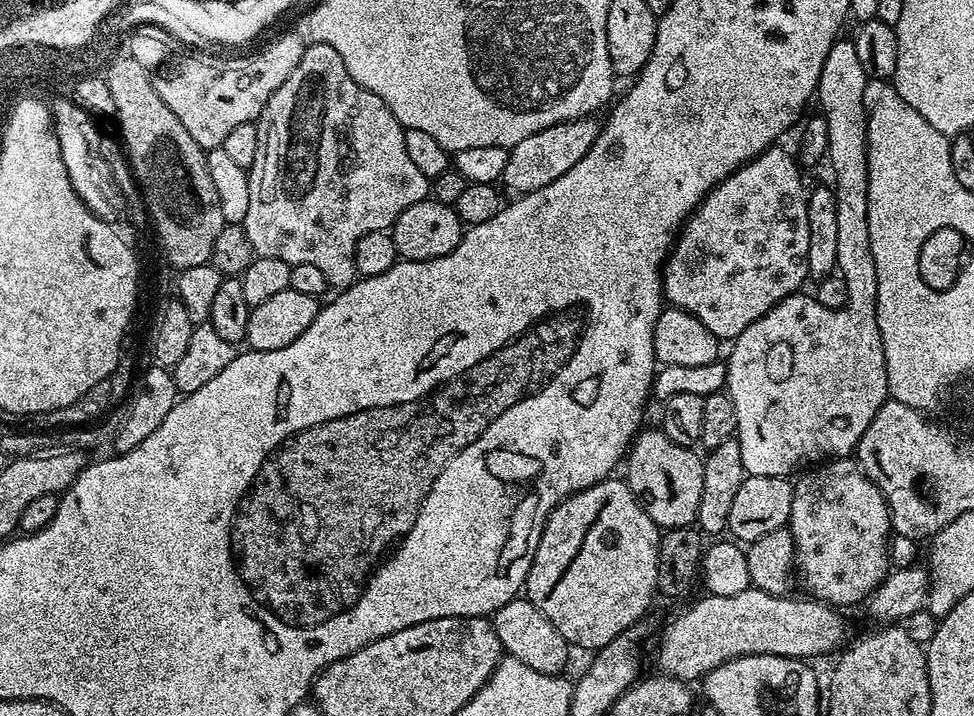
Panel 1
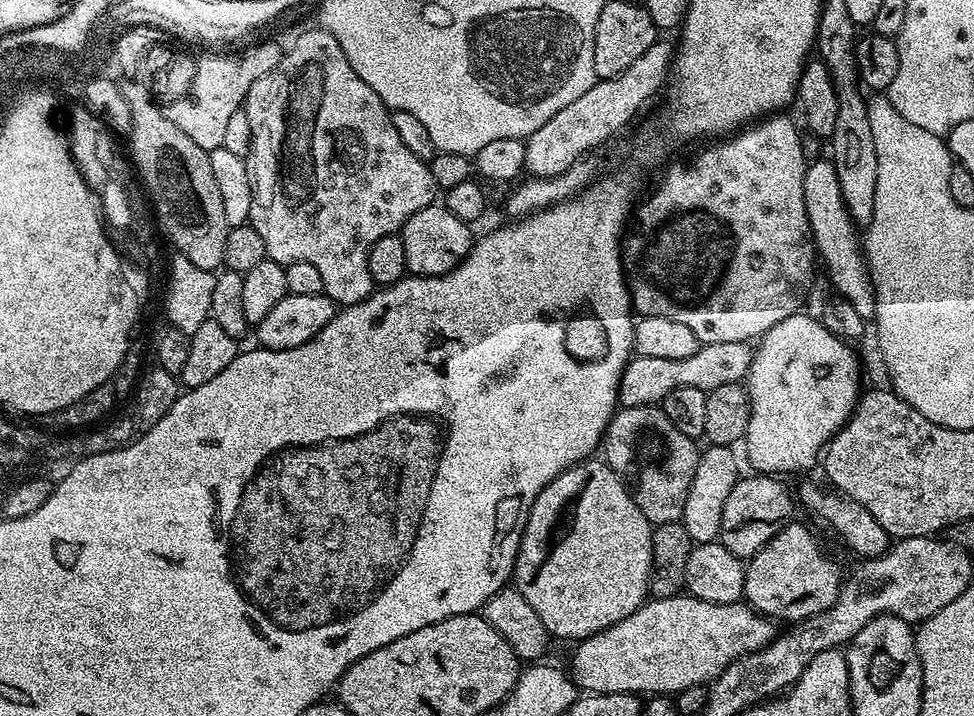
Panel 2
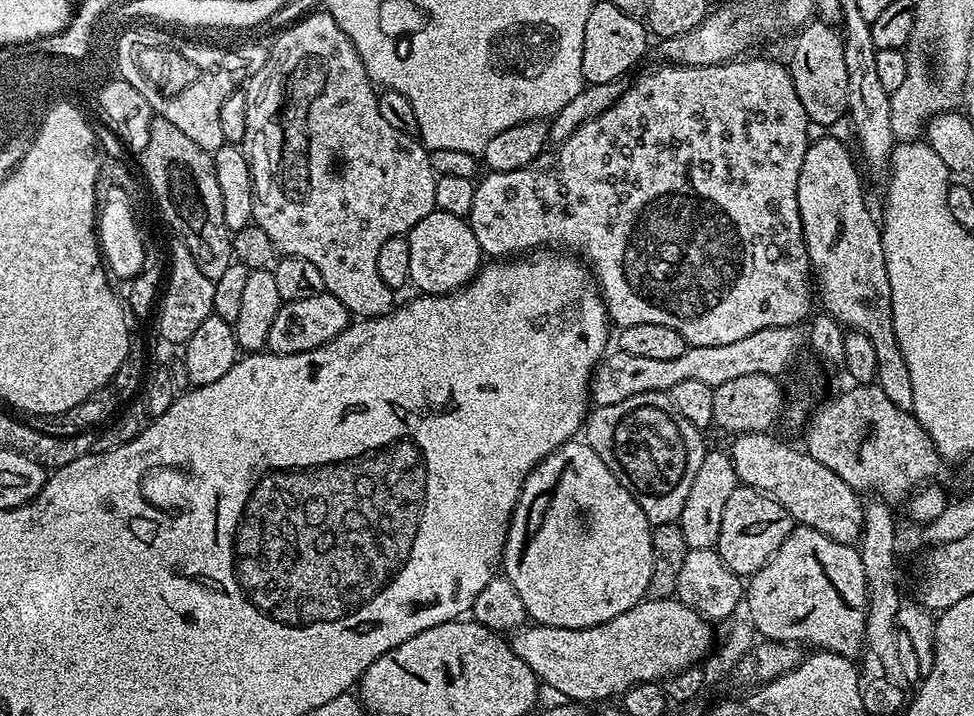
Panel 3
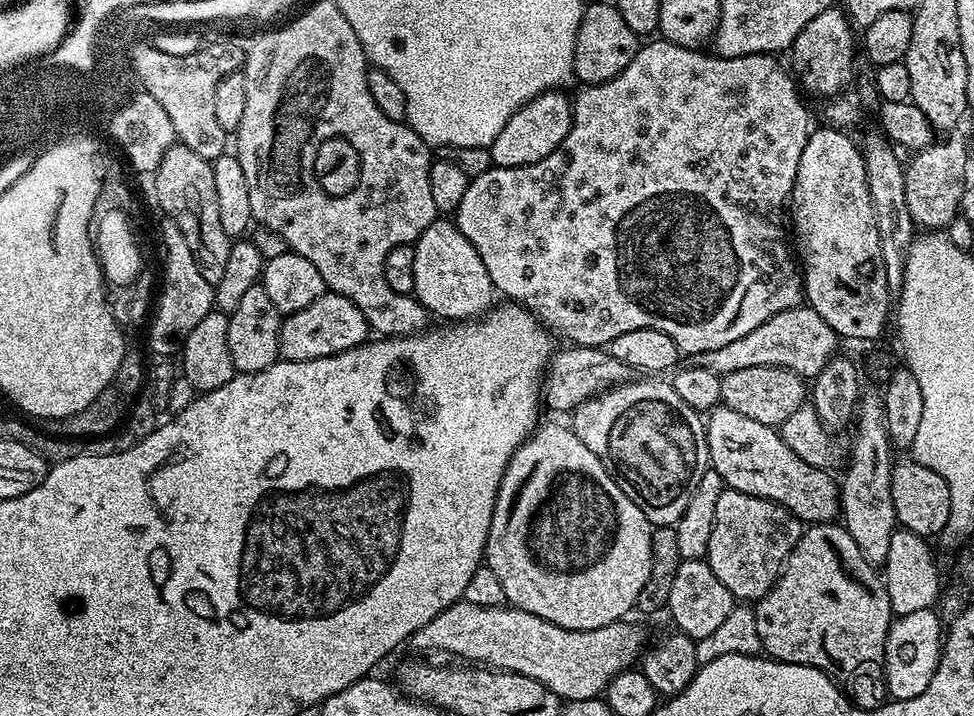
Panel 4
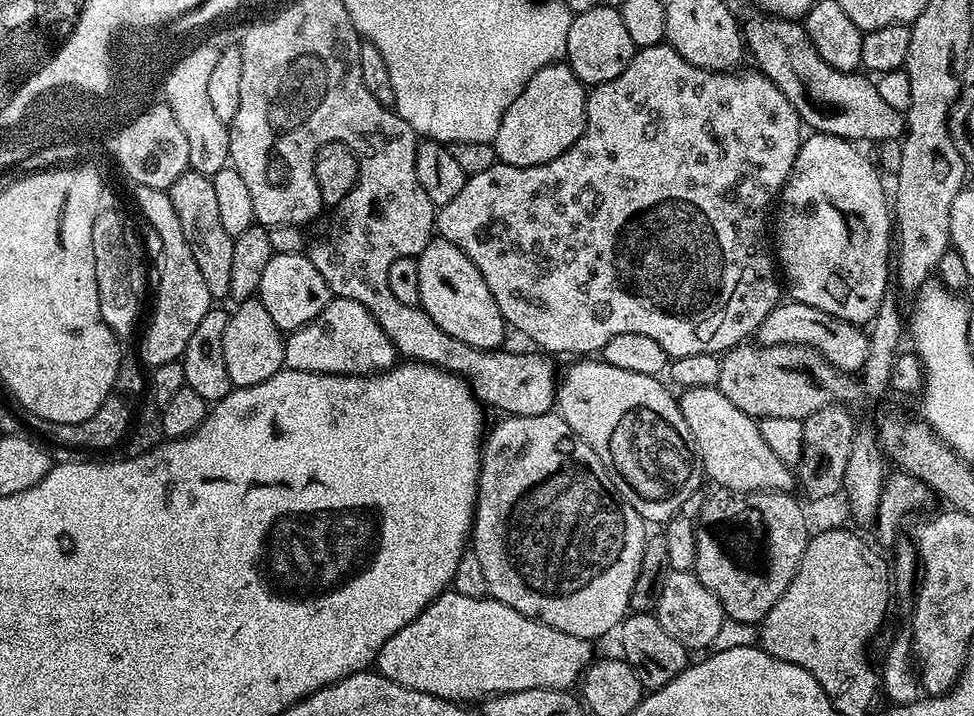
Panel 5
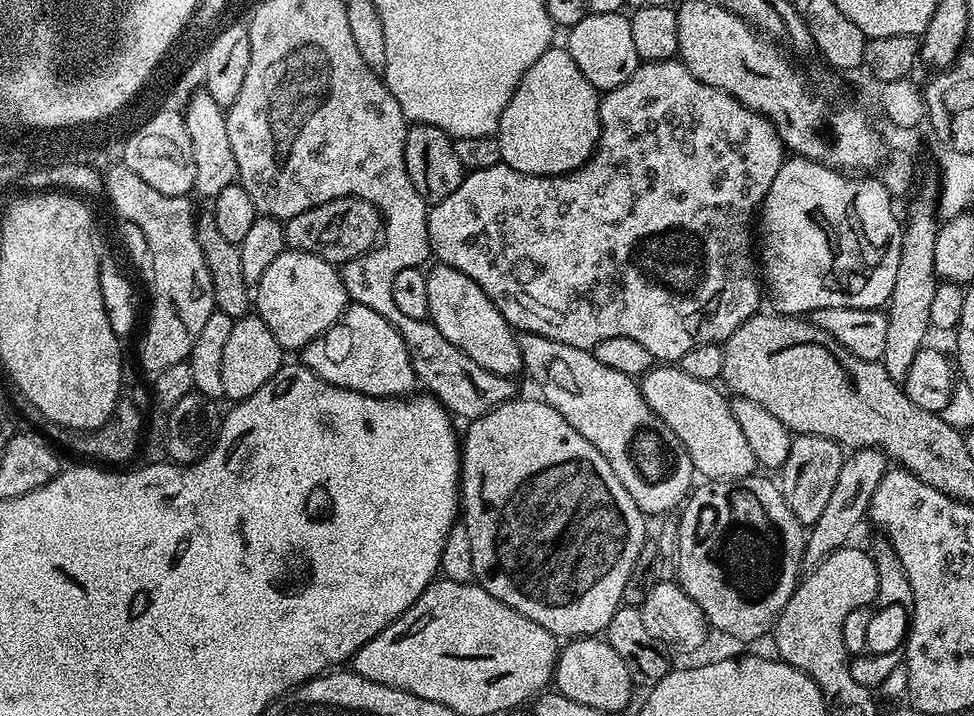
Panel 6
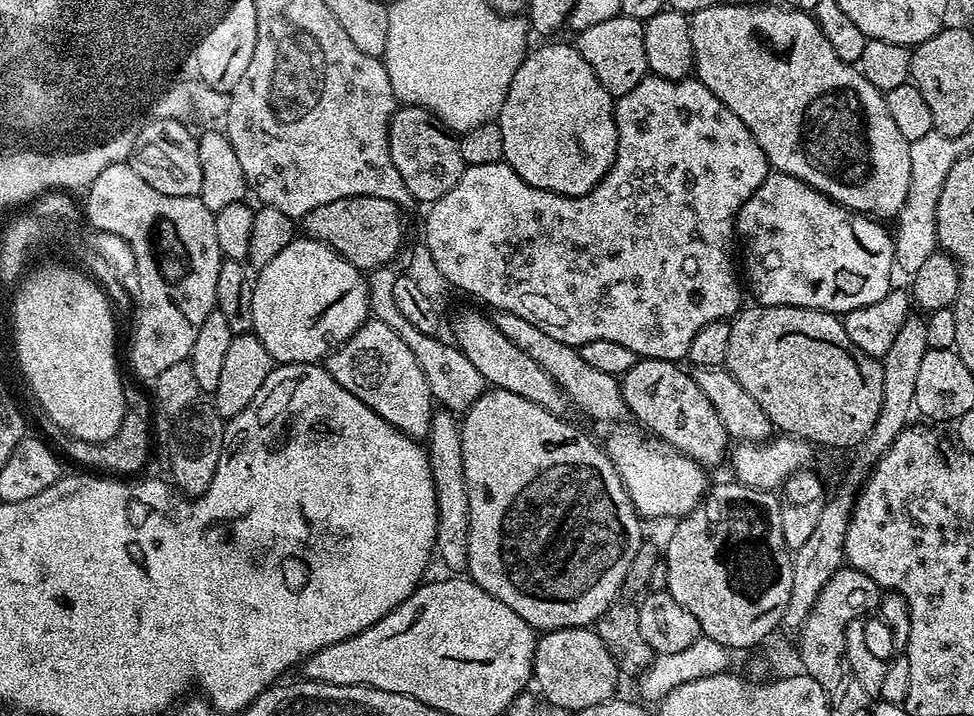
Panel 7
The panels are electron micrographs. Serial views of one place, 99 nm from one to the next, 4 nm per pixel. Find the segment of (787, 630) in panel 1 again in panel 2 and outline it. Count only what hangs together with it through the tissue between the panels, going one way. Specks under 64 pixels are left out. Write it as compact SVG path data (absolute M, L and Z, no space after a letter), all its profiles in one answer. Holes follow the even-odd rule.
M687 594L670 598L649 599L630 618L614 622L606 630L579 641L572 652L570 677L577 689L585 693L631 692L633 694L675 694L690 686L708 686L719 678L722 670L738 658L757 652L772 643L778 628L768 617L760 615L747 603L719 604L706 602Z

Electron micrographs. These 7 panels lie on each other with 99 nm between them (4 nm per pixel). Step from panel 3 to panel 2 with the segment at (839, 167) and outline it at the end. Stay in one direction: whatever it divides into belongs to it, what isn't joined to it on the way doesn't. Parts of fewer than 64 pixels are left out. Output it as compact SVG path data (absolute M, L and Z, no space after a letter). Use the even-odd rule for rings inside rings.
M824 158L808 164L804 193L812 241L816 244L816 255L831 281L831 287L842 298L846 298L846 302L850 302L850 306L854 306L854 310L858 310L858 314L862 314L866 322L871 321L876 315L876 291L872 289L872 275L868 273L868 262L861 237L860 240L856 237L858 225L847 212L831 159Z

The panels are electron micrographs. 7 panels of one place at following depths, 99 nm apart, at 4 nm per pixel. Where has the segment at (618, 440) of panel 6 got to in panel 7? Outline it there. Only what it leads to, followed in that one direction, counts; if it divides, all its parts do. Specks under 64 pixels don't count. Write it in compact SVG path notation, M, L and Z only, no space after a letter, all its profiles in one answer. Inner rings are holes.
M496 312L494 323L498 331L506 334L514 346L518 346L518 350L526 350L526 354L530 354L530 358L534 358L534 362L538 362L546 374L550 374L550 378L570 401L571 407L573 404L578 411L596 420L616 420L620 415L625 415L619 379L610 374L602 374L602 370L594 370L594 366L582 362L579 351L573 345L558 342L558 338L550 338L550 334L538 330L538 326L526 322L526 318L518 318L518 314Z

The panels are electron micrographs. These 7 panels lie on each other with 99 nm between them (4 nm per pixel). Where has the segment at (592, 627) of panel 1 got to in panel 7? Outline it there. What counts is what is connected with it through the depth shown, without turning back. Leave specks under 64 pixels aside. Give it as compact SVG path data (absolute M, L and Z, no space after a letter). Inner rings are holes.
M489 387L463 413L460 426L462 438L462 462L464 463L464 477L466 490L470 494L470 558L468 559L467 575L486 594L498 598L498 602L506 602L514 614L522 617L534 630L553 632L555 628L586 628L595 625L596 619L610 607L617 603L620 596L622 578L626 578L626 569L634 554L638 554L638 546L642 543L640 523L642 517L633 506L628 496L626 486L612 464L611 458L603 447L600 448L580 428L575 428L563 415L546 410L518 394L510 394L510 390Z

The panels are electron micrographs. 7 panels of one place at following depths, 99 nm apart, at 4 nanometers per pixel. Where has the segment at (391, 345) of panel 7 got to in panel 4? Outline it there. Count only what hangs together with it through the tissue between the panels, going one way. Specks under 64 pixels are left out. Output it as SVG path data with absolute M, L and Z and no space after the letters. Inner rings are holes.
M325 291L324 295L314 298L310 306L302 306L302 310L287 313L281 319L280 354L285 360L306 362L357 348L369 336L370 329L362 310L358 310L350 298L339 296L337 292Z

